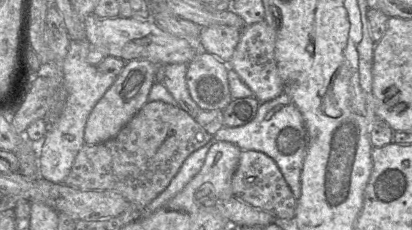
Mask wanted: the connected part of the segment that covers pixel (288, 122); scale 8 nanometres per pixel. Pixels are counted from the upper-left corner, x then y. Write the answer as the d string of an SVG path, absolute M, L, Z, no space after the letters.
M287 94L260 103L256 117L244 126L222 127L213 141L230 142L242 151L259 151L272 158L279 167L295 199L301 197L301 172L309 148L309 134L304 118Z

